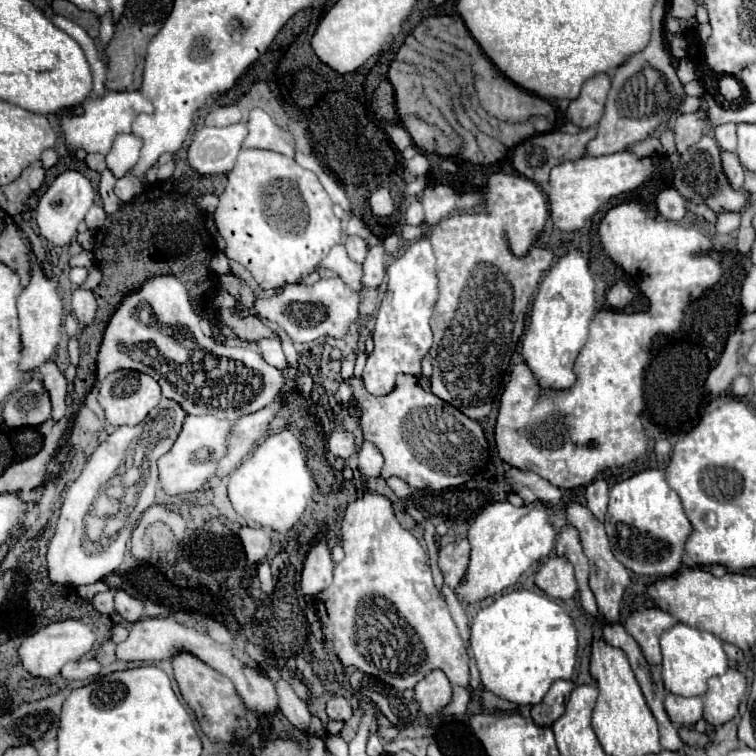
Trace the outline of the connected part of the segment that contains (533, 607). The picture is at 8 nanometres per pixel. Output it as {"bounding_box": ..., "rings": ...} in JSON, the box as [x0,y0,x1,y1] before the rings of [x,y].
{"bounding_box":[472,578,578,704],"rings":[[[518,578],[514,586],[508,586],[500,594],[494,594],[496,600],[482,608],[472,622],[472,652],[480,670],[484,688],[512,704],[538,704],[548,692],[554,680],[570,680],[576,666],[578,652],[578,630],[570,614],[558,606],[534,583],[534,578]]]}

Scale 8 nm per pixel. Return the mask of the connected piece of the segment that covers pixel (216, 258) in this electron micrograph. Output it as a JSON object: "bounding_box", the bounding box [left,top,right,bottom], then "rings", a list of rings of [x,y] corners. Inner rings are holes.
{"bounding_box":[210,252,230,274],"rings":[[[216,252],[210,260],[210,268],[216,272],[216,274],[226,274],[230,272],[230,266],[228,266],[228,258],[224,252]]]}

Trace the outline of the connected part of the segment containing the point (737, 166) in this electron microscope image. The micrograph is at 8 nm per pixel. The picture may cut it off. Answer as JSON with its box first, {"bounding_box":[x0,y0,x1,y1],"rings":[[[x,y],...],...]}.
{"bounding_box":[722,152,744,190],"rings":[[[722,152],[722,170],[724,170],[730,186],[734,186],[734,190],[740,190],[742,182],[744,182],[744,166],[740,164],[736,154]]]}

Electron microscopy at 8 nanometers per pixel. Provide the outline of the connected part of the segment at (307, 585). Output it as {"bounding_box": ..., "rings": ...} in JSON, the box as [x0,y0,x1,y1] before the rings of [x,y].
{"bounding_box":[302,536,334,596],"rings":[[[318,536],[318,544],[310,550],[304,570],[302,570],[302,594],[316,596],[332,582],[334,562],[330,556],[330,548],[326,548],[326,538]]]}

